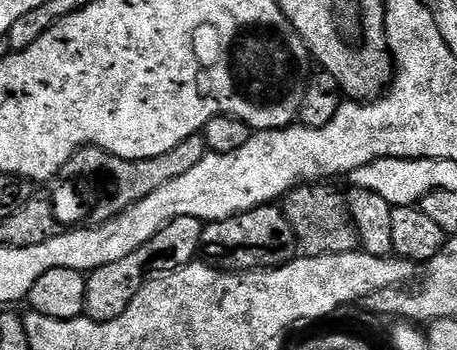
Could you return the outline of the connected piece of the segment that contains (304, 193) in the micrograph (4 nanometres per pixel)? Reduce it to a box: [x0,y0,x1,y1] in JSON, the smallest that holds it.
[284,183,360,258]

